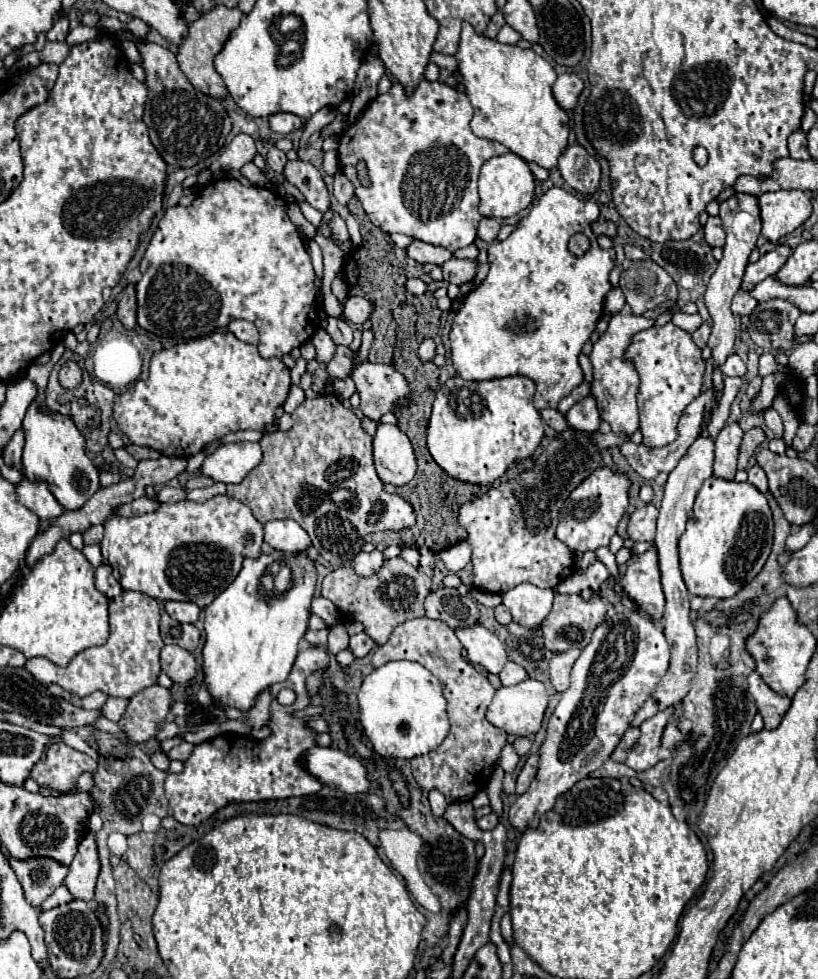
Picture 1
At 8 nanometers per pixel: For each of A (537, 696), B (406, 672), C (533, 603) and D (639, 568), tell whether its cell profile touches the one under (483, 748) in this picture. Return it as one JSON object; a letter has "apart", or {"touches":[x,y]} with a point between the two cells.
{"A":{"touches":[490,721]},"B":{"touches":[443,697]},"C":"apart","D":"apart"}

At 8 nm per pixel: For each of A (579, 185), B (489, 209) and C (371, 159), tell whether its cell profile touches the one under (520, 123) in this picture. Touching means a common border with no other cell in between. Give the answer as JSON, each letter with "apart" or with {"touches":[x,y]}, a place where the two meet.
{"A":{"touches":[560,155]},"B":{"touches":[518,155]},"C":{"touches":[478,135]}}

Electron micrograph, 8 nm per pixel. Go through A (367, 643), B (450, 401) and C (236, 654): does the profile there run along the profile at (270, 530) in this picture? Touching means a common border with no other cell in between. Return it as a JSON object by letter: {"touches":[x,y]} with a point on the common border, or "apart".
{"A":"apart","B":"apart","C":{"touches":[289,553]}}

